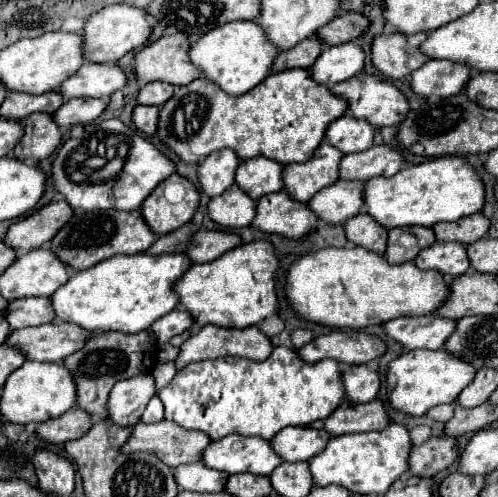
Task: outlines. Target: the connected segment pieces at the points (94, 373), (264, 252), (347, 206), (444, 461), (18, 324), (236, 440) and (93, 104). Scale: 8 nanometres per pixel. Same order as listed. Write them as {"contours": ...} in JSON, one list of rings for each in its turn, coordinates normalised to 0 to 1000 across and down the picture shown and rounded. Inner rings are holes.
{"contours":[[[[193,668],[189,676],[177,676],[169,700],[133,716],[124,732],[137,740],[137,748],[145,748],[145,761],[153,773],[153,821],[165,821],[193,845],[209,845],[213,805],[225,777],[237,765],[253,765],[305,744],[309,724],[313,724],[309,696],[301,692],[297,668],[277,668],[277,672],[241,672],[241,668],[197,672]]],[[[502,487],[482,491],[426,527],[386,531],[373,543],[373,555],[357,563],[349,588],[357,588],[361,620],[382,628],[390,656],[361,676],[341,684],[345,696],[365,692],[398,660],[414,652],[446,660],[494,660],[558,628],[554,588],[550,588],[550,547],[558,539],[558,519],[538,487]]],[[[679,362],[675,370],[639,386],[618,419],[635,431],[639,443],[675,455],[695,439],[707,439],[727,423],[727,366]]],[[[863,881],[823,905],[823,954],[863,962],[876,950],[900,942],[920,918],[920,893],[912,881]]],[[[40,600],[20,608],[12,620],[12,644],[28,664],[52,656],[84,656],[104,648],[104,640],[108,628],[96,600]]],[[[462,873],[438,889],[422,889],[410,901],[402,930],[418,942],[462,954],[494,946],[502,954],[542,958],[542,950],[562,934],[562,922],[546,909],[538,885]]],[[[137,201],[133,209],[124,209],[124,217],[116,217],[116,225],[108,225],[108,245],[120,258],[141,258],[153,249],[177,249],[185,241],[193,241],[205,221],[213,217],[217,201]]]]}

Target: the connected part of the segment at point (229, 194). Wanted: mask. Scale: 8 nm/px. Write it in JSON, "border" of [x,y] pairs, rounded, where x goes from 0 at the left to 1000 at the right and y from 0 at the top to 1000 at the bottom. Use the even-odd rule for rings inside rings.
{"border":[[[466,370],[450,390],[426,398],[418,410],[422,443],[458,463],[498,455],[510,439],[510,423],[514,406],[502,402],[502,394],[494,394],[474,370]]]}

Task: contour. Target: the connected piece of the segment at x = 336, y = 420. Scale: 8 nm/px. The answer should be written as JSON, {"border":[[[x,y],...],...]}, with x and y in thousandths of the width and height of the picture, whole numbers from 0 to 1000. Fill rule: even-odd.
{"border":[[[747,805],[735,813],[695,813],[687,809],[659,841],[622,853],[622,861],[655,865],[663,877],[739,869],[739,865],[771,865],[779,857],[779,837],[763,805]]]}

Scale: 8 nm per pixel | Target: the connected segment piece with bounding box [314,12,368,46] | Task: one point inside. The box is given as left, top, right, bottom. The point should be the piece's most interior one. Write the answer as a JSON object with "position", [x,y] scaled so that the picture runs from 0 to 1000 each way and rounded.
{"position":[691,56]}

